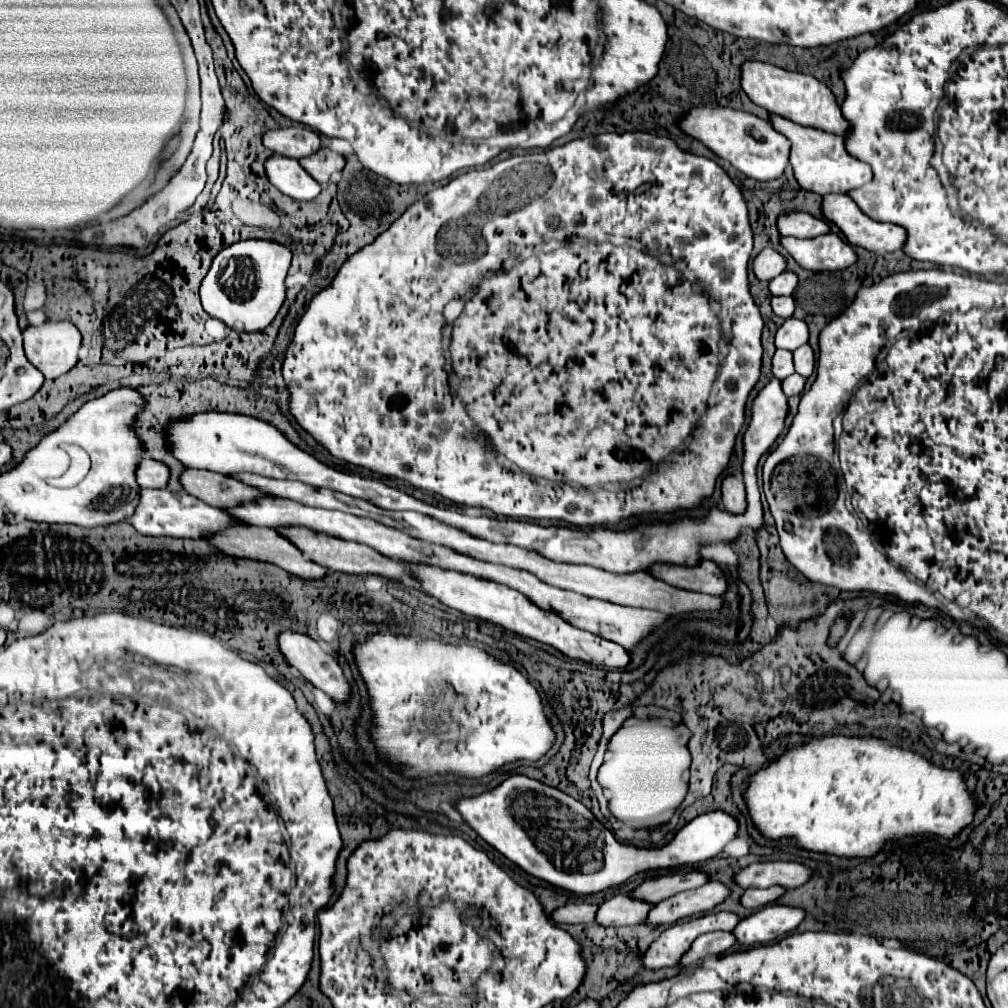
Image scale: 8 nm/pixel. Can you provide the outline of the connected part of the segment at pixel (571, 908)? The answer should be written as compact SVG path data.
M569 903L551 913L553 923L557 925L571 925L571 923L593 923L593 909L597 905L587 905L587 903Z

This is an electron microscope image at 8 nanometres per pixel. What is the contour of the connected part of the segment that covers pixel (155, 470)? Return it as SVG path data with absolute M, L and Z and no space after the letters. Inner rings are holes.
M141 459L135 469L135 477L141 489L161 489L167 485L169 469L153 459Z

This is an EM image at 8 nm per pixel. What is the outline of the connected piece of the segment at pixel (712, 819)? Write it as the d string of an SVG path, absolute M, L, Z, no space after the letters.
M511 775L493 791L461 799L457 809L479 837L525 873L575 895L591 895L617 887L629 877L649 869L703 863L717 857L737 833L737 821L731 815L711 811L679 829L667 845L659 849L641 849L617 841L615 835L577 799L525 775Z

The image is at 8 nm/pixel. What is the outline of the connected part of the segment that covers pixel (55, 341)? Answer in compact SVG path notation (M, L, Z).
M45 321L43 325L29 325L23 329L23 345L27 359L47 377L57 379L59 375L71 371L77 363L77 351L81 347L81 333L71 321Z

